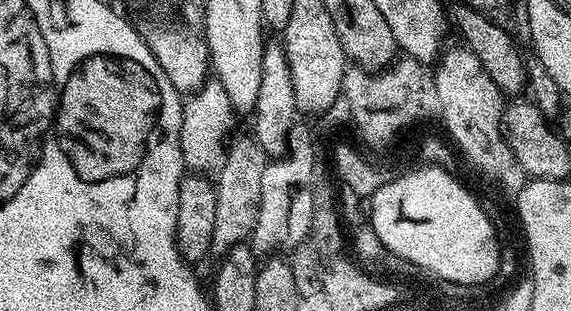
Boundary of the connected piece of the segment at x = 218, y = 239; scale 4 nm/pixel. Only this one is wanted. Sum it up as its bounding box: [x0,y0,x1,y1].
[210,135,268,258]

